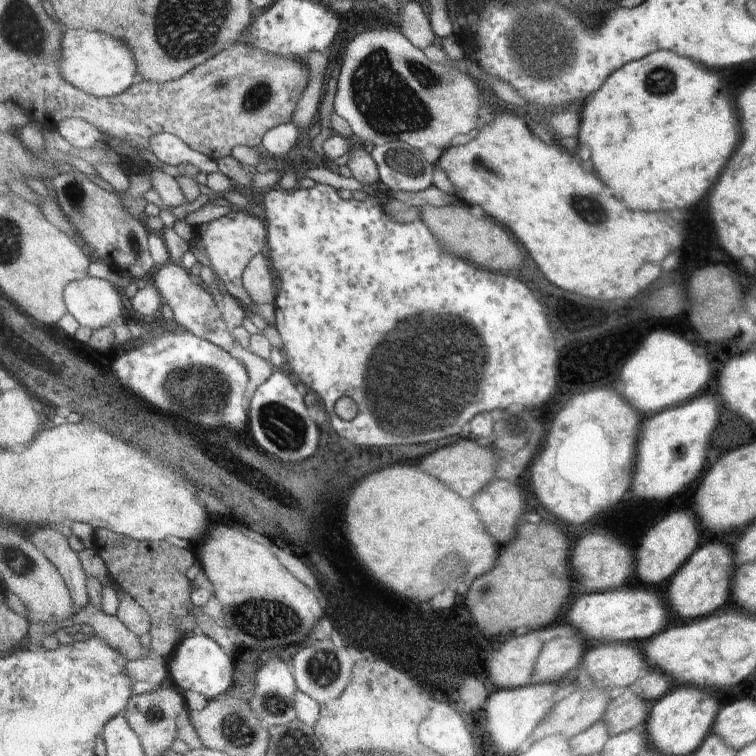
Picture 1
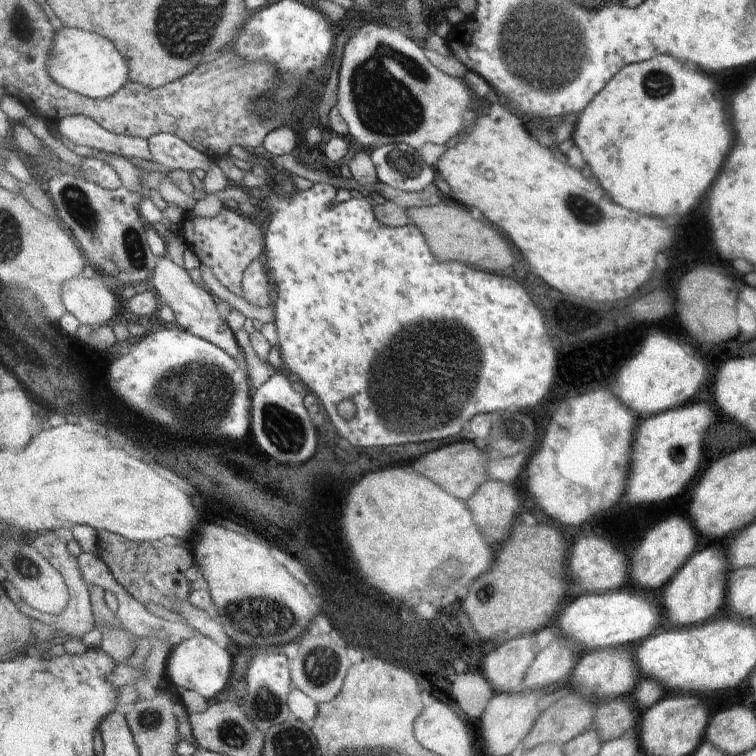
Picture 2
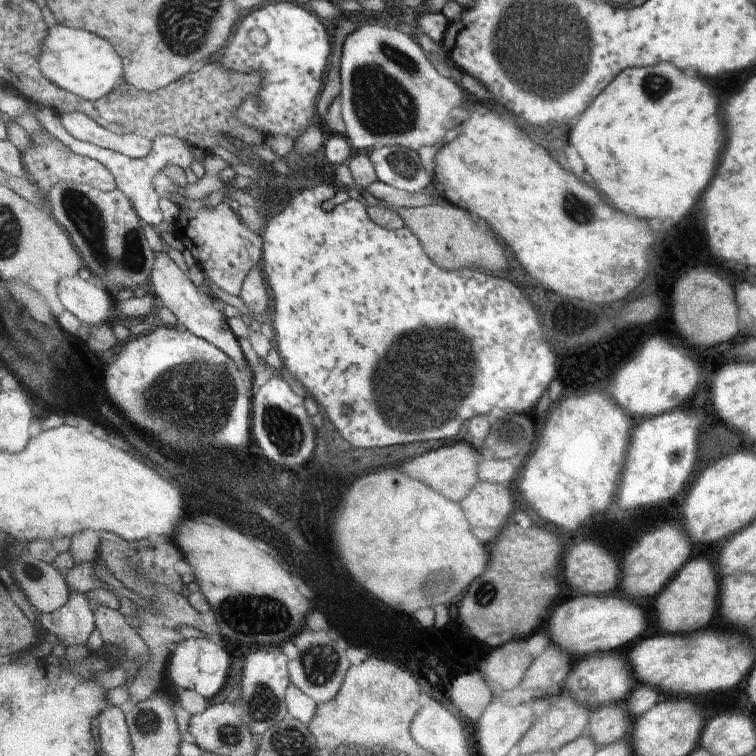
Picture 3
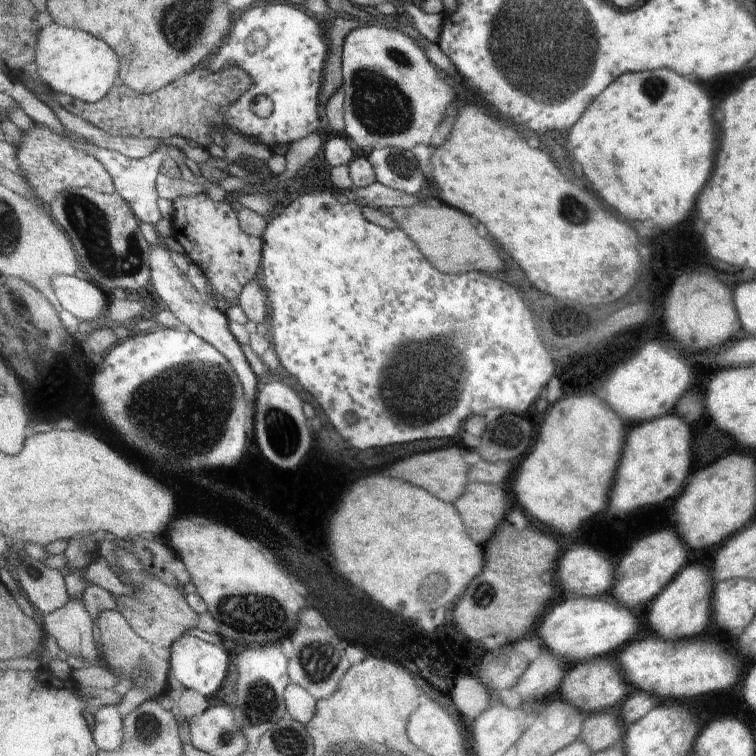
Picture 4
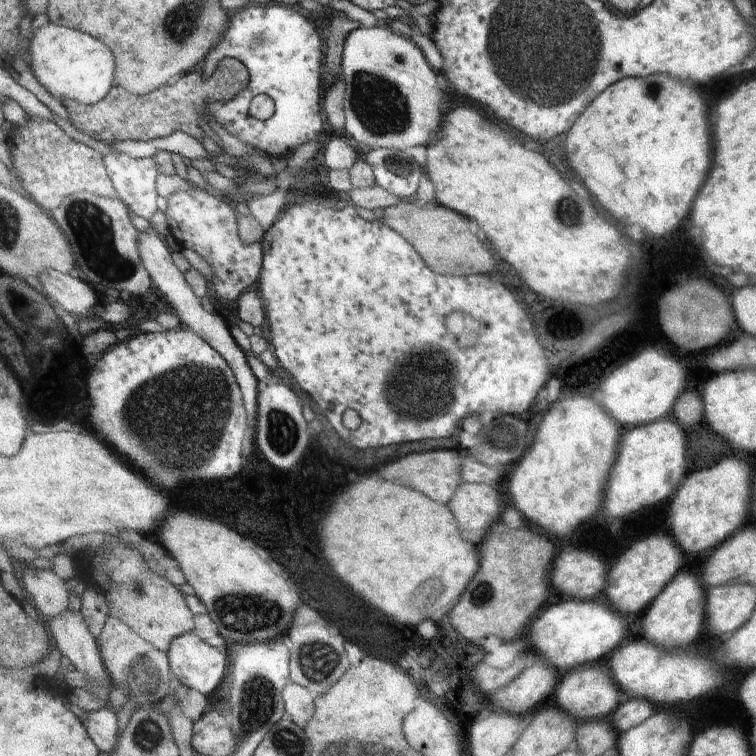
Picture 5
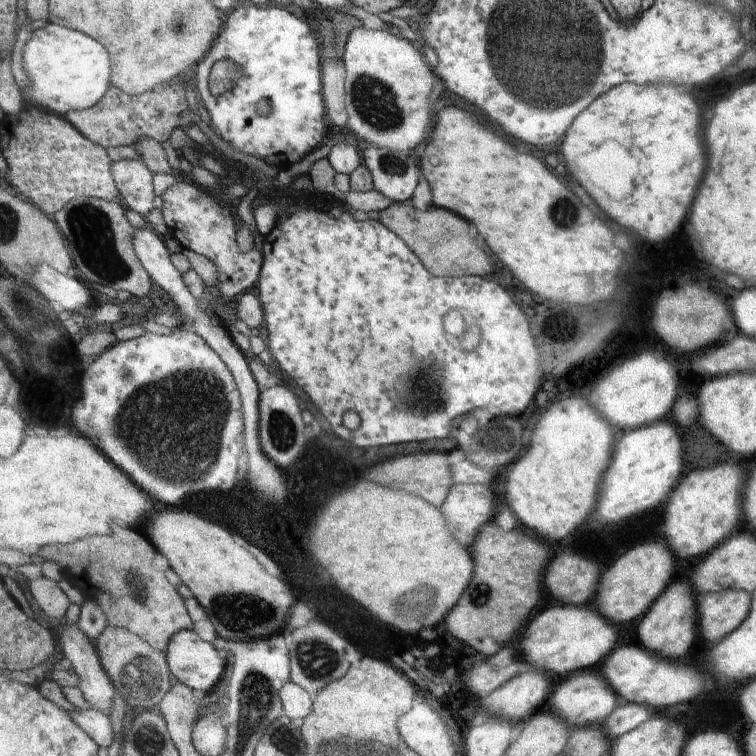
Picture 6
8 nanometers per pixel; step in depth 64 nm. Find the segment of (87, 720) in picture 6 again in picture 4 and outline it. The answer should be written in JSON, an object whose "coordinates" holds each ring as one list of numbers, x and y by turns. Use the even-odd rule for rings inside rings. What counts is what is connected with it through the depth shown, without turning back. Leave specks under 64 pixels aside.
{"coordinates":[[117,705,99,707,94,714,94,722,91,732,101,753,121,750,125,725,119,707,117,708]]}

